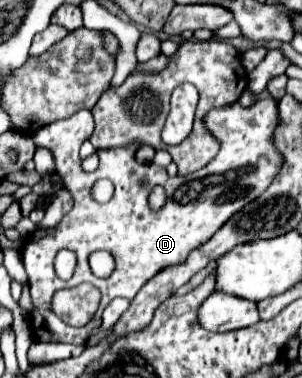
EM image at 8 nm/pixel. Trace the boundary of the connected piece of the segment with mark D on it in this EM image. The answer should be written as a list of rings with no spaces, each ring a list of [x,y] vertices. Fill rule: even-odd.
[[[266,99],[266,101],[258,101],[254,103],[250,109],[242,109],[240,103],[234,103],[232,107],[226,109],[216,109],[212,113],[206,115],[206,125],[212,131],[212,135],[216,135],[220,139],[220,151],[216,155],[216,159],[212,159],[206,167],[202,167],[200,171],[196,171],[194,175],[186,175],[186,177],[168,177],[164,167],[156,167],[154,163],[142,165],[134,159],[134,153],[138,151],[138,143],[130,143],[128,147],[116,147],[116,149],[108,149],[104,153],[100,153],[100,165],[94,173],[84,173],[80,167],[80,157],[78,157],[78,149],[82,145],[84,139],[90,137],[92,133],[92,113],[90,111],[78,111],[72,117],[64,119],[64,121],[54,121],[50,125],[40,127],[32,139],[36,145],[48,147],[54,157],[56,157],[56,173],[64,179],[66,189],[70,189],[70,193],[74,195],[74,209],[72,213],[68,213],[54,229],[48,231],[36,231],[34,237],[28,237],[20,249],[22,255],[22,263],[24,269],[28,273],[28,281],[30,281],[30,289],[32,289],[32,303],[34,303],[34,313],[30,315],[30,325],[36,333],[36,337],[40,341],[66,341],[66,343],[74,343],[74,345],[84,345],[90,333],[90,327],[98,327],[100,325],[100,317],[102,311],[106,309],[106,305],[116,299],[116,297],[124,297],[124,299],[132,299],[140,287],[146,285],[146,281],[150,281],[156,273],[160,273],[166,267],[174,267],[186,261],[186,257],[200,249],[236,211],[240,211],[244,205],[252,203],[256,197],[260,197],[270,183],[274,181],[274,177],[280,173],[282,165],[284,165],[284,155],[276,149],[274,145],[274,133],[280,127],[280,115],[276,111],[276,103],[274,99]],[[98,179],[110,179],[114,183],[114,195],[108,203],[98,203],[92,197],[92,187]],[[154,185],[162,185],[166,189],[166,205],[160,211],[152,211],[148,207],[148,193]],[[60,249],[72,249],[78,255],[78,265],[74,271],[74,277],[70,281],[60,281],[54,273],[54,257]],[[104,249],[104,251],[114,251],[114,261],[116,261],[116,269],[108,279],[98,279],[92,275],[90,267],[88,267],[88,255]],[[80,283],[90,283],[96,289],[100,289],[102,299],[100,299],[100,307],[96,311],[96,315],[92,317],[92,321],[88,325],[84,325],[82,329],[78,327],[70,327],[66,325],[62,319],[58,319],[50,307],[52,301],[52,293],[56,289],[68,289],[68,287],[76,287]],[[42,329],[46,329],[48,333],[42,335]]]

